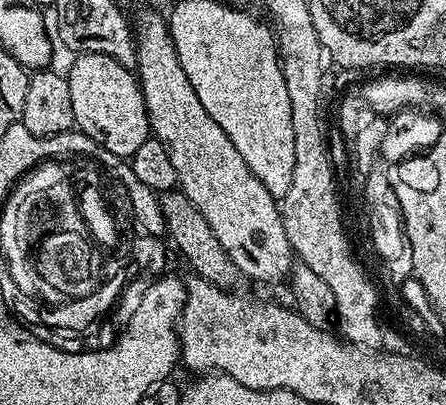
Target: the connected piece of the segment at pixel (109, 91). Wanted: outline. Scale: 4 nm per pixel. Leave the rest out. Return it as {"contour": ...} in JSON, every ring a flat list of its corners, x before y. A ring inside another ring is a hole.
{"contour":[[80,53,73,59,76,60,72,68,66,71,66,78,70,85,70,105,74,109,76,127,83,135,102,145,102,149,121,157,132,156,134,149,138,149,142,141,150,137,148,110,139,78,129,68,118,65,114,57,106,57,102,53]]}

